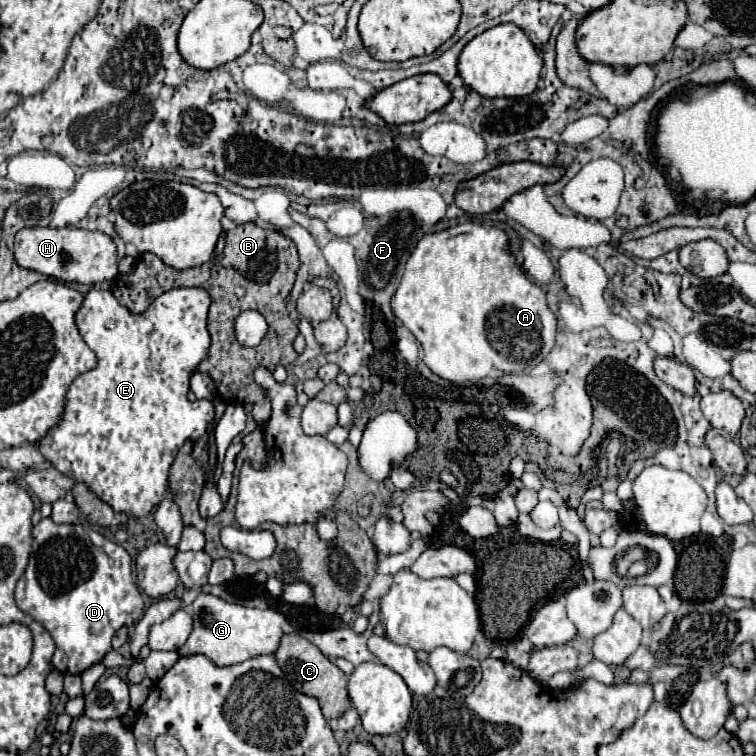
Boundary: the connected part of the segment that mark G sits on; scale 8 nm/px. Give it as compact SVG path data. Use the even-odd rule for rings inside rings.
M200 594L194 604L194 630L188 636L186 644L178 650L180 656L190 654L204 654L210 658L216 666L232 666L240 664L244 660L250 660L254 656L262 654L274 654L280 646L280 638L284 636L284 622L286 618L272 610L260 610L260 608L246 608L240 604L230 604L226 600L220 600L212 594Z

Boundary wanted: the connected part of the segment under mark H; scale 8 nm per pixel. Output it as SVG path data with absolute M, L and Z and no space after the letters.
M22 228L16 234L14 258L22 268L36 270L60 282L98 284L104 280L112 280L118 274L116 244L112 242L112 238L102 232L80 228Z

